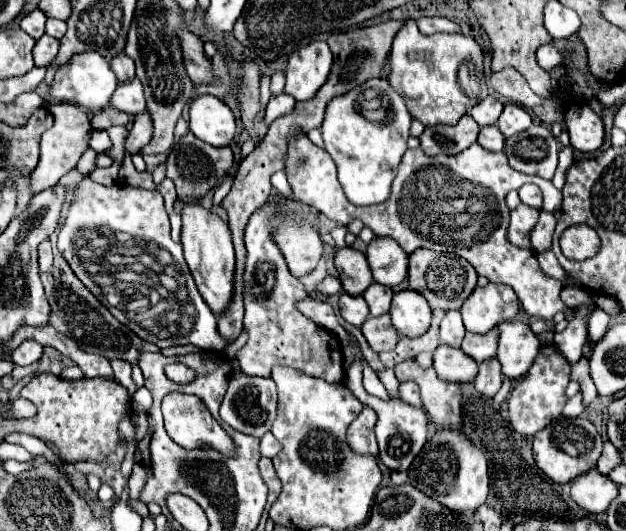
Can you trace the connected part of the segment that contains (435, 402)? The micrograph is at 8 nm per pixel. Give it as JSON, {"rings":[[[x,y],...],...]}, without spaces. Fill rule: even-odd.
{"rings":[[[414,359],[394,367],[398,381],[416,381],[422,391],[424,409],[436,429],[462,429],[460,421],[460,385],[442,381],[434,367],[424,369]]]}

